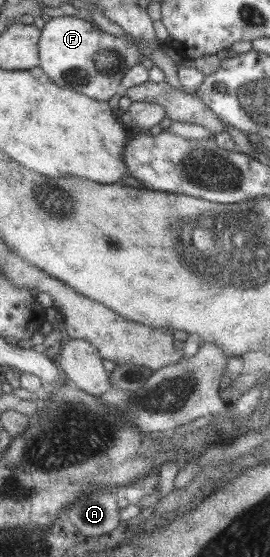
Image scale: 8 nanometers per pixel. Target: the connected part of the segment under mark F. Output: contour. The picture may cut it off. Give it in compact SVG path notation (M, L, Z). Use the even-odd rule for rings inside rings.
M58 16L45 18L45 25L40 29L38 39L39 67L45 75L54 81L59 87L72 89L77 93L82 93L91 99L107 102L110 97L120 89L120 79L122 75L133 65L143 65L150 69L153 65L143 51L123 36L115 37L97 28L92 20L87 18L79 19L79 16Z

